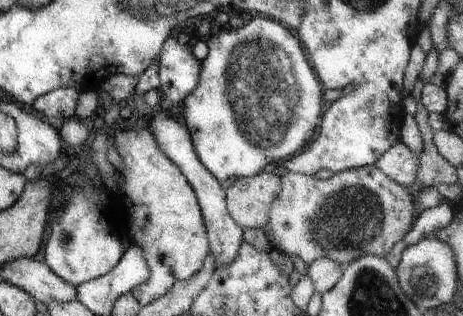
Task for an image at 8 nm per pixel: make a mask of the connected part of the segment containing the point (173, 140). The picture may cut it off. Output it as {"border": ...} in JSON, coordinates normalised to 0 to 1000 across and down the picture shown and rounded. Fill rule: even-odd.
{"border":[[[343,339],[333,354],[320,405],[328,415],[328,424],[335,424],[337,456],[346,462],[346,475],[352,475],[359,494],[369,500],[380,525],[389,528],[389,544],[397,547],[397,557],[402,557],[428,617],[432,658],[438,665],[441,703],[447,709],[447,747],[456,785],[454,810],[462,816],[467,845],[497,835],[514,810],[527,753],[523,753],[523,715],[518,715],[516,703],[510,703],[508,690],[501,690],[499,671],[488,665],[490,608],[475,595],[464,554],[441,525],[430,491],[423,487],[421,459],[410,443],[410,424],[371,367],[361,364]]]}

